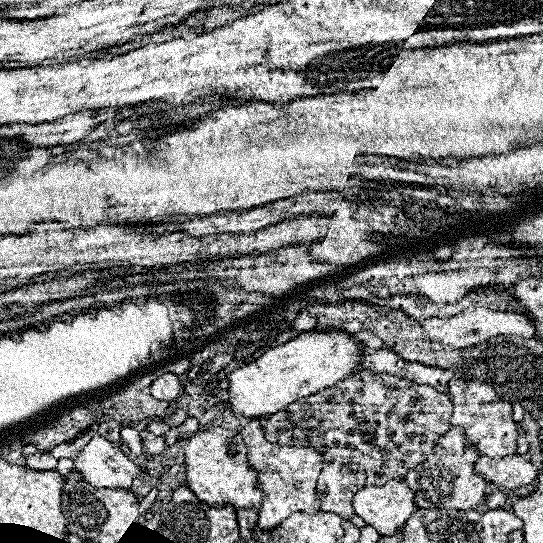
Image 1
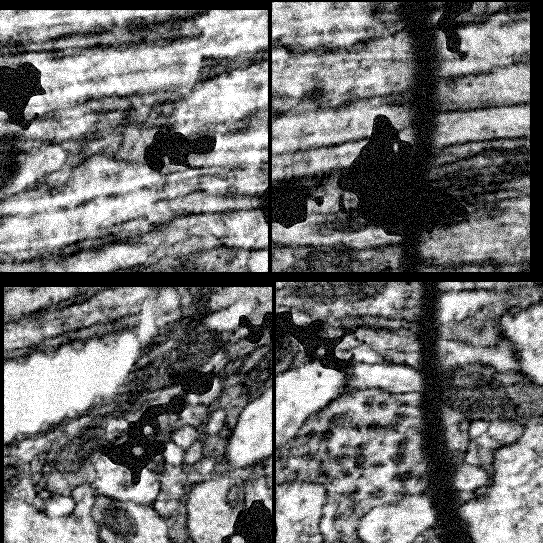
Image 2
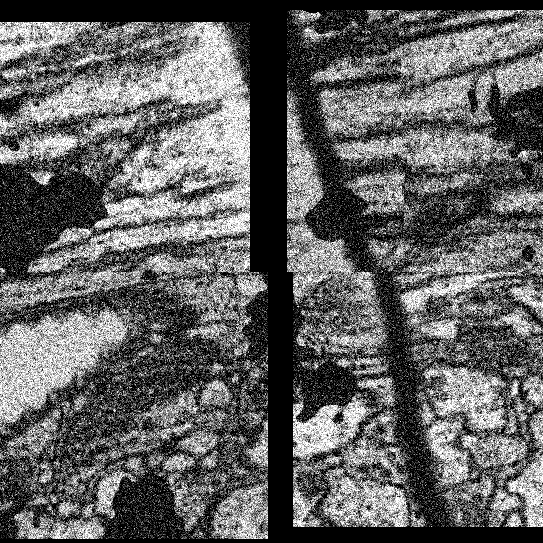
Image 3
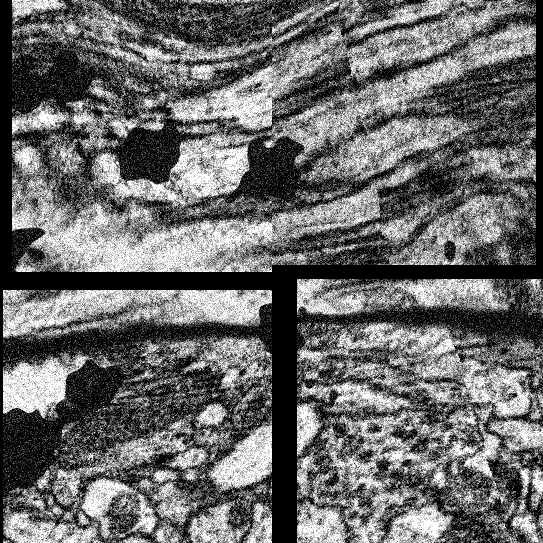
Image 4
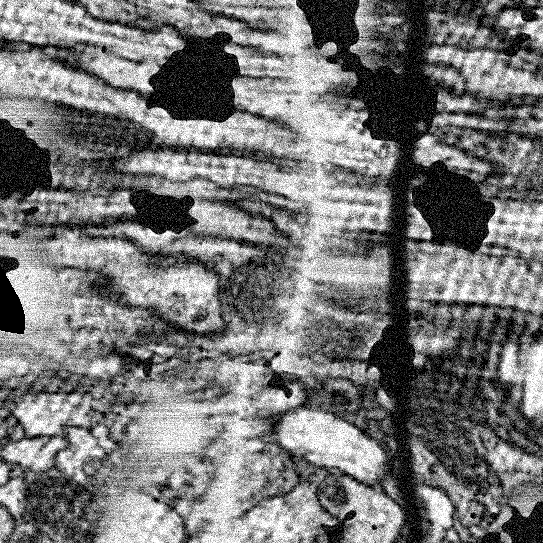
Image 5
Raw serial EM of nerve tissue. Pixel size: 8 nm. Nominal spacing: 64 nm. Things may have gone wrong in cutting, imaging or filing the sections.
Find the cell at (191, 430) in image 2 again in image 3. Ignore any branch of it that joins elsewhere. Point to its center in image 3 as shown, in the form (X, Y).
(199, 442)

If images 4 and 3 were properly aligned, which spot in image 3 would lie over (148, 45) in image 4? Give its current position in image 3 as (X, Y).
(154, 29)

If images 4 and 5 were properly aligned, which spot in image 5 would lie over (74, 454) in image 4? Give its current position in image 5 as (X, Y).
(458, 460)

